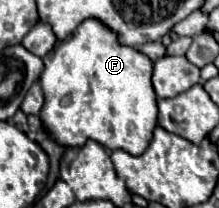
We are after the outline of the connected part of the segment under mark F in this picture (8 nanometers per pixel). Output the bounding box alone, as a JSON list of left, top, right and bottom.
[41,19,157,155]

